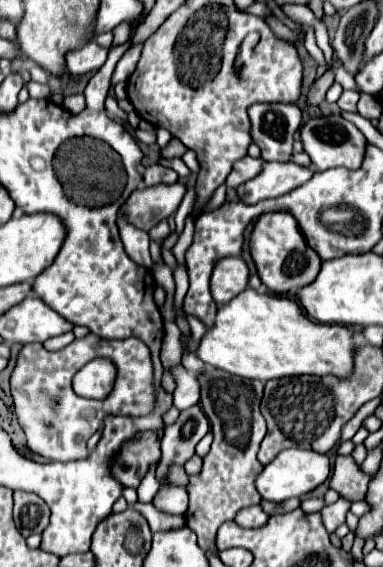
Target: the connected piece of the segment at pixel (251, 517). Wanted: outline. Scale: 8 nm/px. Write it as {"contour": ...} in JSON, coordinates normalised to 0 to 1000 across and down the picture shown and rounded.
{"contour":[[[655,891],[655,894],[640,894],[619,905],[614,922],[634,926],[634,929],[681,929],[697,922],[697,915],[702,912],[687,905],[681,891]]]}

